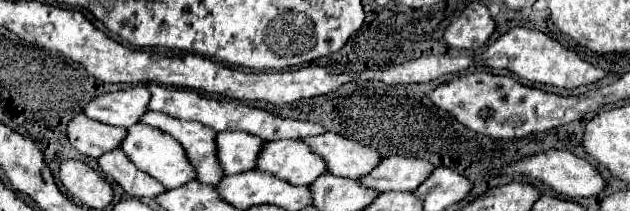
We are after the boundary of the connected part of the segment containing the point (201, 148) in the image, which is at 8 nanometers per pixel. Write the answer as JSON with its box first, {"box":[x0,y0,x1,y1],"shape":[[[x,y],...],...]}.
{"box":[143,111,225,185],"shape":[[[149,111],[143,117],[143,123],[169,133],[183,145],[189,161],[197,169],[199,181],[207,185],[217,185],[217,181],[223,179],[225,173],[223,169],[219,169],[219,159],[215,153],[217,133],[213,129],[207,129],[207,125],[199,121],[177,121],[175,117],[167,117],[165,113],[157,111]]]}

